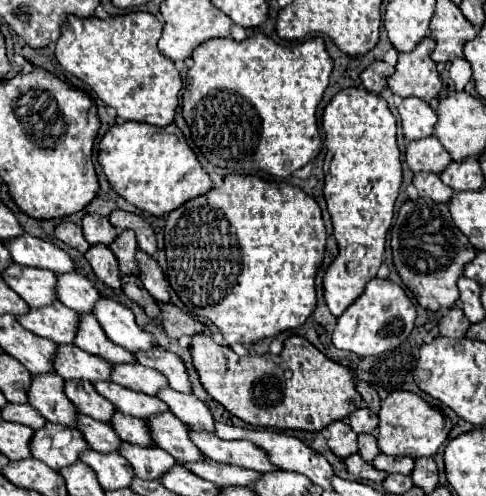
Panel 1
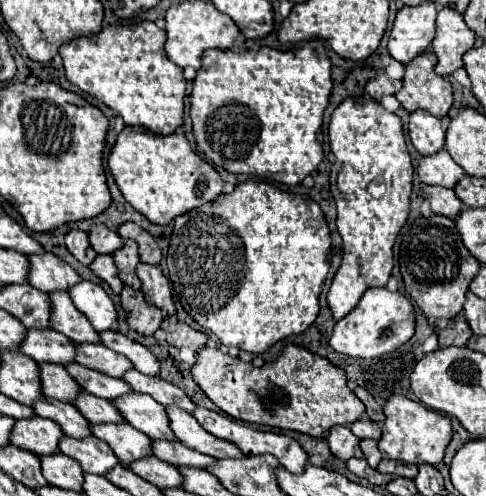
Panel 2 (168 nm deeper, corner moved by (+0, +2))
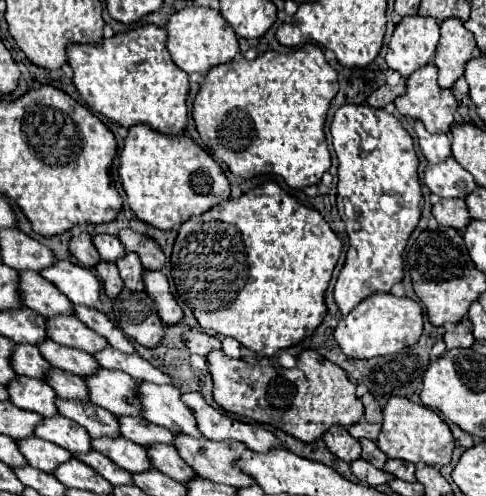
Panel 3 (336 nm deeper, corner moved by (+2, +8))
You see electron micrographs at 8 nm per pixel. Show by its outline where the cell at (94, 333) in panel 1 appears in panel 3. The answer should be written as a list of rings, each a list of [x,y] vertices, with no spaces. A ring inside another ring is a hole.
[[[21,272],[21,296],[25,296],[25,306],[35,310],[45,318],[53,316],[73,316],[73,304],[69,298],[57,290],[49,280],[37,272]]]

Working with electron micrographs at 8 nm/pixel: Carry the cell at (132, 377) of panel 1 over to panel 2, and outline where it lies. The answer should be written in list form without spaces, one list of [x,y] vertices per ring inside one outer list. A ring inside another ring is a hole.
[[[81,342],[75,344],[79,354],[75,354],[75,362],[89,366],[91,370],[109,374],[113,378],[121,378],[125,374],[125,370],[133,368],[131,362],[127,362],[127,358],[115,354],[113,350],[109,350],[103,344],[89,344],[89,342]]]

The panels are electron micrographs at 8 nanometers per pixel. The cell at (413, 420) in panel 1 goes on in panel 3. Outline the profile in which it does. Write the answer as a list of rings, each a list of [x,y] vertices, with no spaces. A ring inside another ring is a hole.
[[[393,396],[383,408],[383,428],[377,438],[377,446],[387,454],[387,458],[399,458],[413,464],[443,466],[451,460],[455,440],[449,426],[441,420],[437,412],[429,410],[427,406],[415,404],[403,396]]]

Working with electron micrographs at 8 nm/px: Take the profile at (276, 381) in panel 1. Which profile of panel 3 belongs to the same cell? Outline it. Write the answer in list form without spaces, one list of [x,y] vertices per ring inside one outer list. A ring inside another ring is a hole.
[[[221,350],[207,354],[207,366],[213,378],[213,398],[221,408],[261,424],[271,424],[303,442],[321,438],[333,424],[351,426],[363,420],[363,404],[355,394],[355,384],[343,368],[315,350],[303,350],[297,356],[295,368],[269,370],[269,374],[257,372],[257,364],[229,358]]]

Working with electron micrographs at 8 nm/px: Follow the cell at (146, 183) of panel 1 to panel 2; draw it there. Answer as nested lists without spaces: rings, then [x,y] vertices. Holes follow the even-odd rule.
[[[125,126],[109,154],[107,164],[125,200],[149,222],[161,226],[167,226],[173,218],[185,214],[187,210],[215,200],[223,192],[223,180],[217,170],[197,156],[181,132],[159,136],[143,126]]]

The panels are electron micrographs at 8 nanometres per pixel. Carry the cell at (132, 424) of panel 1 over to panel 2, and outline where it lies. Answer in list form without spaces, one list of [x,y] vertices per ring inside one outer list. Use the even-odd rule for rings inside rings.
[[[83,392],[83,398],[79,398],[79,402],[73,402],[75,408],[79,408],[79,412],[93,424],[109,424],[109,422],[123,422],[121,412],[107,400],[103,398],[95,398],[93,394]]]

